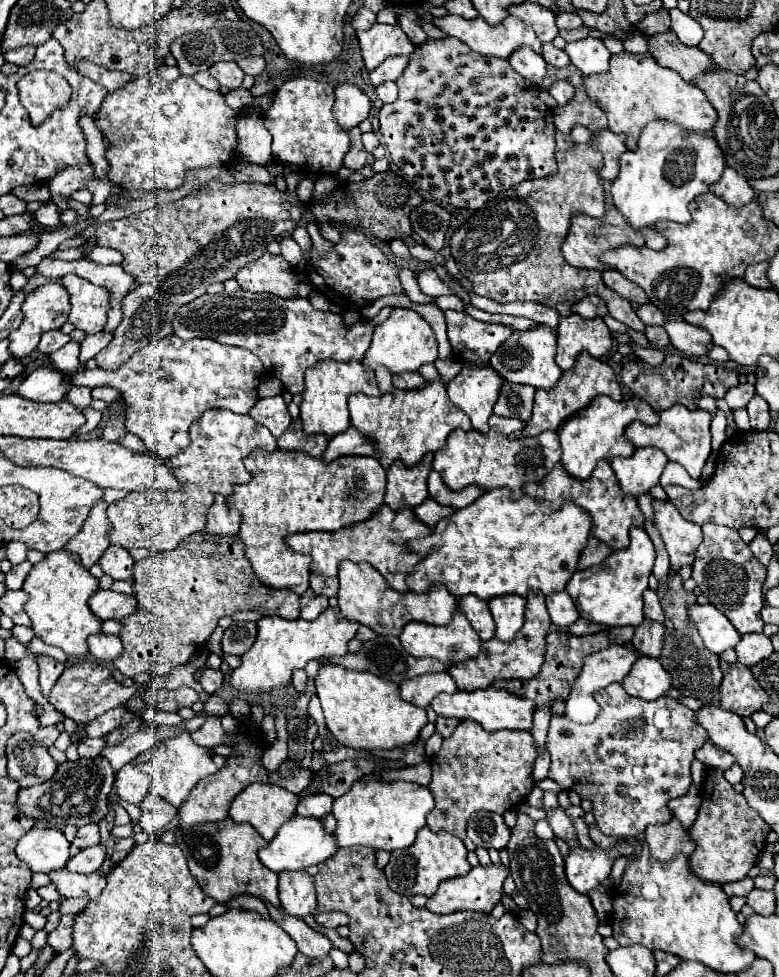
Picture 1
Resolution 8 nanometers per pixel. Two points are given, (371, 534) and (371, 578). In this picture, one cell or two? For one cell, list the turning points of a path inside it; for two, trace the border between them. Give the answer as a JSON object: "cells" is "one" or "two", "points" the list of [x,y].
{"cells":"two","points":[[337,576],[338,564],[344,560],[354,561],[355,563],[367,562],[383,575],[395,591],[407,593],[410,590]]}

